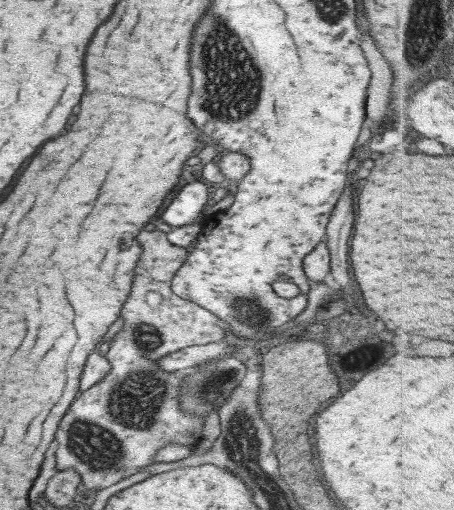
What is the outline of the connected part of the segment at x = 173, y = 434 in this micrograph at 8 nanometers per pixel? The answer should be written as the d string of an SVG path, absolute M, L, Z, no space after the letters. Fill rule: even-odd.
M141 230L137 234L137 244L141 246L141 254L133 271L130 294L125 299L125 304L121 306L121 314L119 314L123 326L110 338L104 356L110 364L109 372L97 384L81 392L71 402L55 432L55 440L59 444L55 452L57 470L65 470L65 468L76 470L80 482L87 490L97 491L107 488L122 478L141 471L141 467L153 463L153 455L163 445L177 443L193 447L198 442L203 428L203 418L196 414L185 414L185 418L181 418L175 400L179 390L177 384L181 380L179 376L159 370L153 360L169 354L171 348L175 352L186 346L221 341L223 337L225 322L197 304L177 297L171 291L170 281L173 279L173 274L187 258L185 249L170 243L166 234L159 230L151 230L151 232Z

